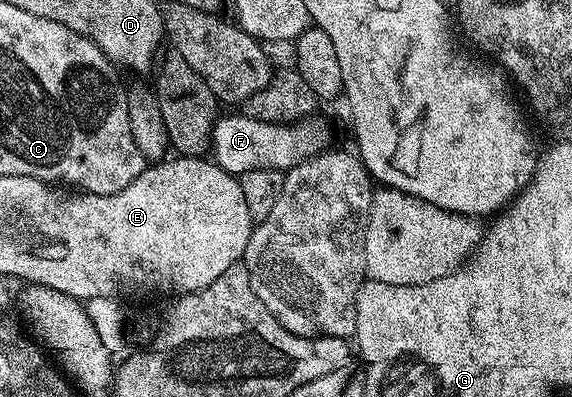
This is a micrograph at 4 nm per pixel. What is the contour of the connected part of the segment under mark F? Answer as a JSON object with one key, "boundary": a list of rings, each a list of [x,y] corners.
{"boundary":[[[244,114],[222,115],[213,127],[211,159],[224,172],[240,174],[256,168],[288,170],[319,156],[330,147],[329,124],[325,120],[302,118],[292,122],[263,122]]]}

